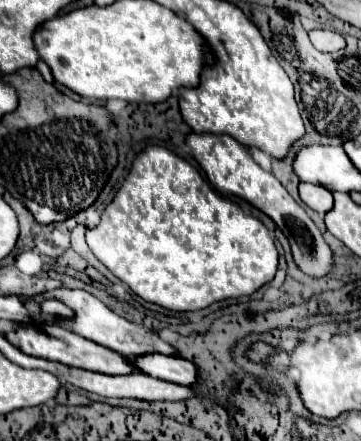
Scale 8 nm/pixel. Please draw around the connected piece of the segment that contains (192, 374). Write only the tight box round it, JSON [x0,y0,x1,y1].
[133,353,199,385]

